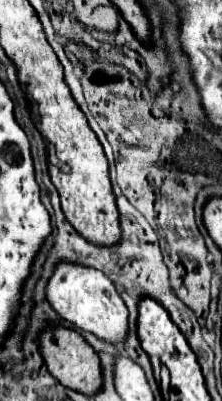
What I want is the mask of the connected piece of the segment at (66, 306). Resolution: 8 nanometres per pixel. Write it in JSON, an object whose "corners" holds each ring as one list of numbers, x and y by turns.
{"corners":[[59,261,53,269,53,275,47,281,45,295,51,307,59,313,59,317,73,323,77,329,89,331,99,339,111,343,121,343,121,339,125,339,129,315,127,307,119,297,115,285,111,283,111,279,107,279,101,271,69,261]]}

